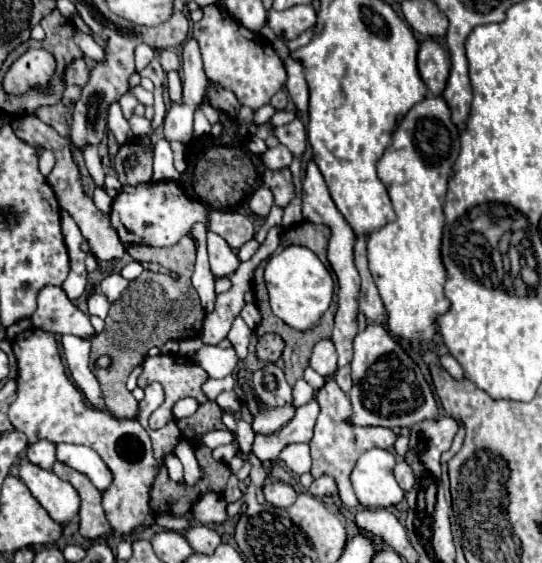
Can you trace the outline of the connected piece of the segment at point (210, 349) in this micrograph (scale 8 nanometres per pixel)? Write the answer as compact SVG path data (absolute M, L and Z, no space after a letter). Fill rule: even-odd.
M202 346L192 360L206 370L206 374L210 378L224 378L228 374L232 374L238 366L236 360L236 352L234 348L218 348L218 346Z

